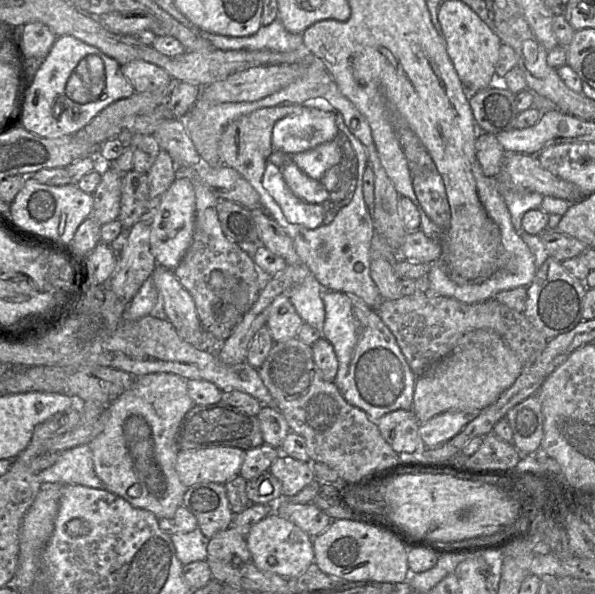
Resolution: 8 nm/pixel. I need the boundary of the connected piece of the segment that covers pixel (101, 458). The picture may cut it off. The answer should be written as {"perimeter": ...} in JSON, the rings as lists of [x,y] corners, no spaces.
{"perimeter":[[[167,372],[150,373],[142,377],[136,377],[133,385],[116,398],[110,405],[108,405],[108,407],[99,416],[95,423],[95,436],[87,444],[92,453],[95,473],[103,483],[104,489],[125,499],[134,508],[150,511],[158,519],[172,518],[175,515],[176,510],[182,506],[183,497],[187,491],[187,487],[182,484],[175,469],[177,455],[180,451],[176,443],[176,433],[182,419],[194,406],[195,404],[188,394],[188,379],[174,373]]]}

